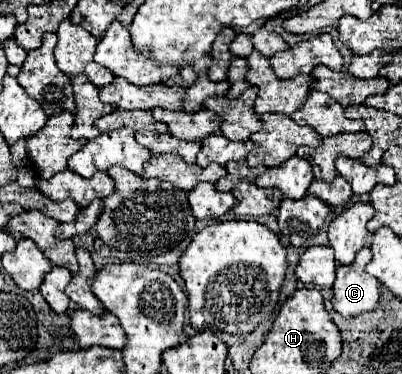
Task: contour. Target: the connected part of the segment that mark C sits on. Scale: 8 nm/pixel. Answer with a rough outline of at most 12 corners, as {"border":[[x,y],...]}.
{"border":[[364,248],[352,266],[336,268],[334,310],[344,318],[378,306],[380,282],[364,266]]}

